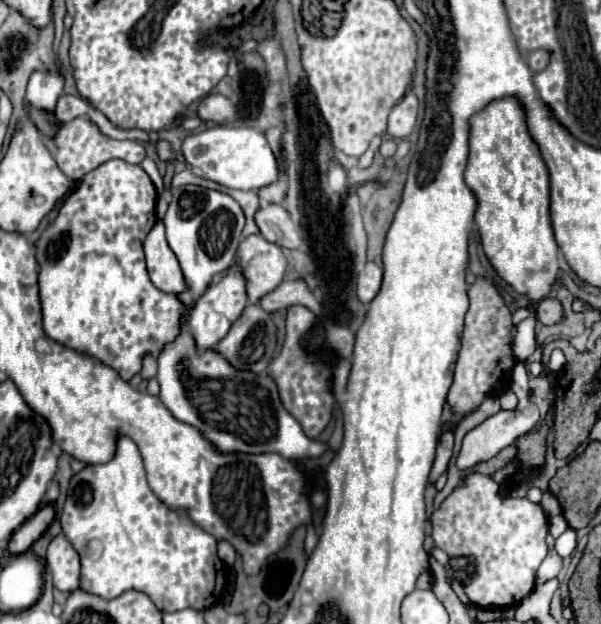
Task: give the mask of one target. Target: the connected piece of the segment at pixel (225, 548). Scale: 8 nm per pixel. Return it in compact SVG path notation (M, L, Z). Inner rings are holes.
M225 540L219 542L219 558L221 558L227 566L233 566L233 562L235 562L235 548L233 548L231 542L225 542Z

